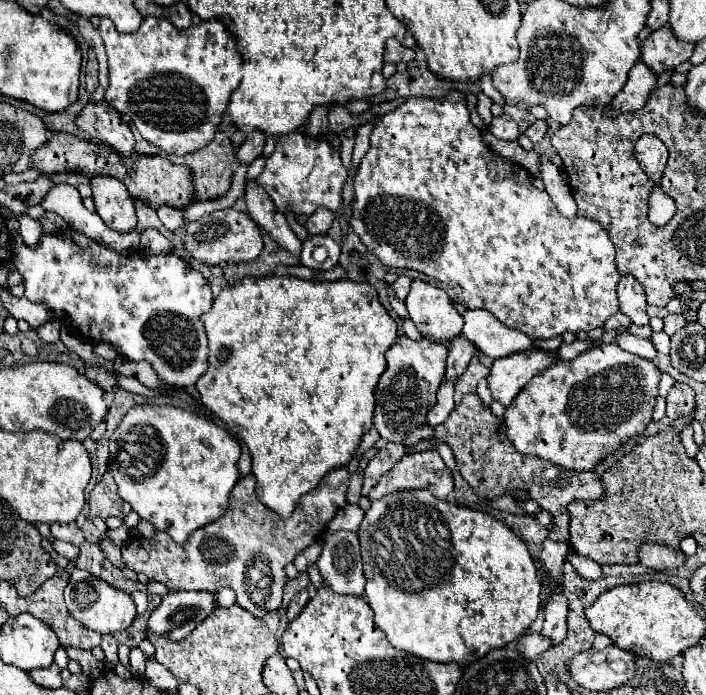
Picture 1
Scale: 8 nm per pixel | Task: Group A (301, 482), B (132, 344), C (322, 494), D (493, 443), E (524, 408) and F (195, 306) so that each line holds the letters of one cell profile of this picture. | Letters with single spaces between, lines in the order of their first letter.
A
B F
C
D
E

